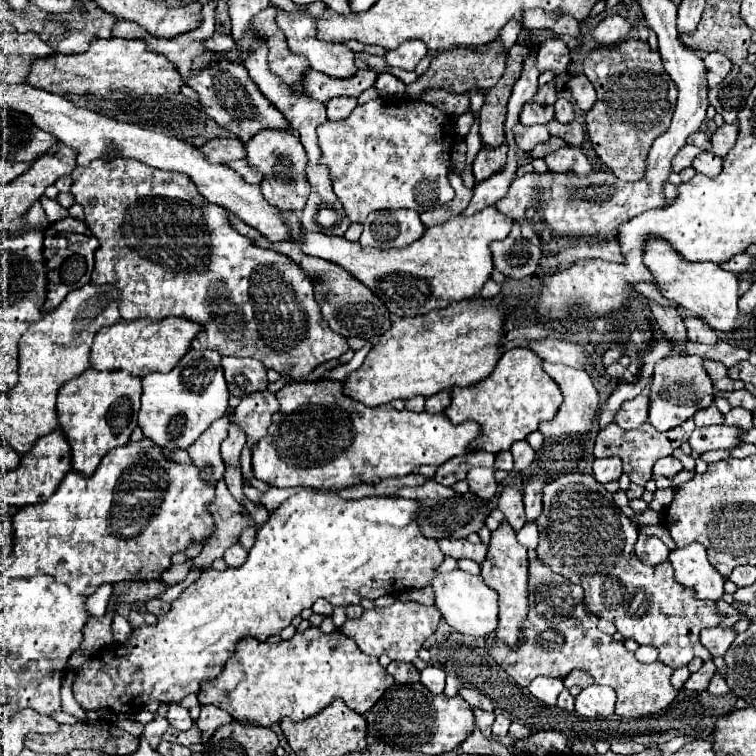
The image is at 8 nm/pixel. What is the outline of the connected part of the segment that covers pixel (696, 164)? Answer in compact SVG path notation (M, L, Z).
M707 151L707 153L697 155L697 157L693 159L691 167L693 167L697 173L703 173L703 175L715 177L715 175L719 175L719 171L721 171L721 163L723 163L721 157L715 157L713 153Z

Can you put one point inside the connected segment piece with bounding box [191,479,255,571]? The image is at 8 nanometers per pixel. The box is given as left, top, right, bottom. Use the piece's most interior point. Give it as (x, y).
(227, 513)

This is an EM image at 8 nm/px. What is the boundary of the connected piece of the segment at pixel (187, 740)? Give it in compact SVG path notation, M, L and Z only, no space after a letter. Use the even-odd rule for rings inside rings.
M193 723L193 727L189 731L181 731L177 735L169 735L169 729L163 733L163 739L171 741L171 743L179 743L179 745L193 745L193 743L201 743L201 733L197 723Z

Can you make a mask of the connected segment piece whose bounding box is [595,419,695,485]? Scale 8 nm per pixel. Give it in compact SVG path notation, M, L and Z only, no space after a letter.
M693 419L683 421L679 427L669 429L667 433L657 433L657 429L651 427L651 424L648 422L643 423L643 425L637 427L637 429L625 431L625 429L621 429L619 425L615 425L615 421L613 421L613 423L607 425L603 431L599 431L597 441L595 441L595 457L617 455L617 457L623 461L623 471L625 471L625 475L629 475L631 483L645 485L645 483L649 481L649 477L653 475L653 473L651 473L653 463L655 463L657 459L661 459L661 457L671 455L681 443L687 441L687 437L693 433L693 429L695 429Z

